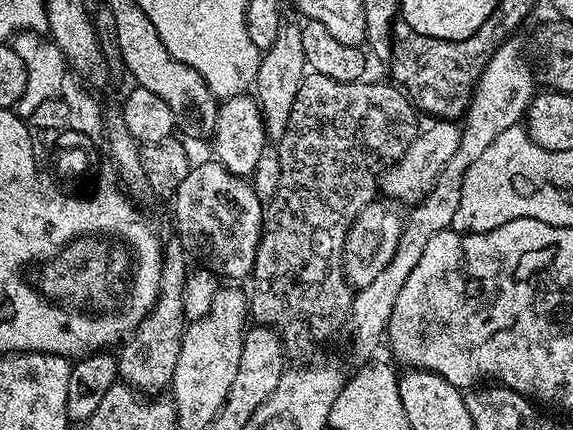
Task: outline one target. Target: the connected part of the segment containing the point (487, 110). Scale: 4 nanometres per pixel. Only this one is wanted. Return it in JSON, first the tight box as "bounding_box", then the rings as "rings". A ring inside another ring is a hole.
{"bounding_box":[349,39,537,349],"rings":[[[508,39],[496,48],[489,59],[484,73],[475,85],[471,103],[462,118],[461,143],[457,143],[457,151],[453,151],[449,161],[437,175],[437,183],[433,191],[429,191],[422,201],[414,206],[410,214],[406,214],[401,231],[401,239],[397,243],[397,251],[393,251],[393,259],[389,259],[389,267],[369,283],[369,287],[358,290],[351,299],[351,316],[349,329],[355,332],[355,345],[359,349],[375,349],[384,340],[387,324],[393,315],[393,303],[397,303],[397,295],[401,295],[401,287],[405,287],[405,279],[409,279],[409,271],[417,267],[421,255],[433,239],[441,231],[451,228],[453,215],[457,215],[457,206],[461,203],[461,189],[467,169],[501,135],[501,131],[509,131],[509,127],[520,124],[524,120],[531,98],[537,92],[537,77],[523,59],[523,49],[515,39]]]}

